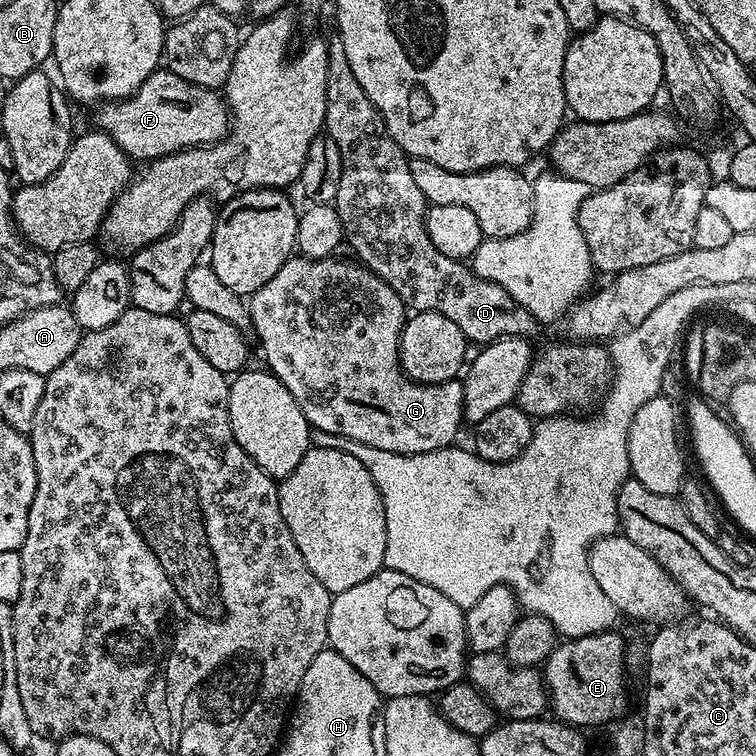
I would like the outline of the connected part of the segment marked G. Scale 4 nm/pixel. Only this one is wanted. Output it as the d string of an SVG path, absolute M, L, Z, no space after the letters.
M293 254L282 266L282 270L278 270L278 274L274 274L274 278L270 278L270 282L262 286L262 290L258 290L250 297L251 331L256 332L257 338L260 339L260 348L264 351L265 362L268 363L265 364L267 371L277 376L282 386L286 386L286 390L294 394L302 414L306 414L309 425L315 431L338 434L342 438L350 438L354 442L362 442L378 450L390 450L407 456L453 447L457 443L456 435L460 432L460 424L465 423L463 383L448 380L444 384L418 384L410 379L400 368L400 335L406 319L406 309L402 298L398 298L398 294L394 294L394 290L390 290L390 286L386 286L382 278L378 278L363 264L353 262L351 259L350 261L336 259L310 260L307 256Z

